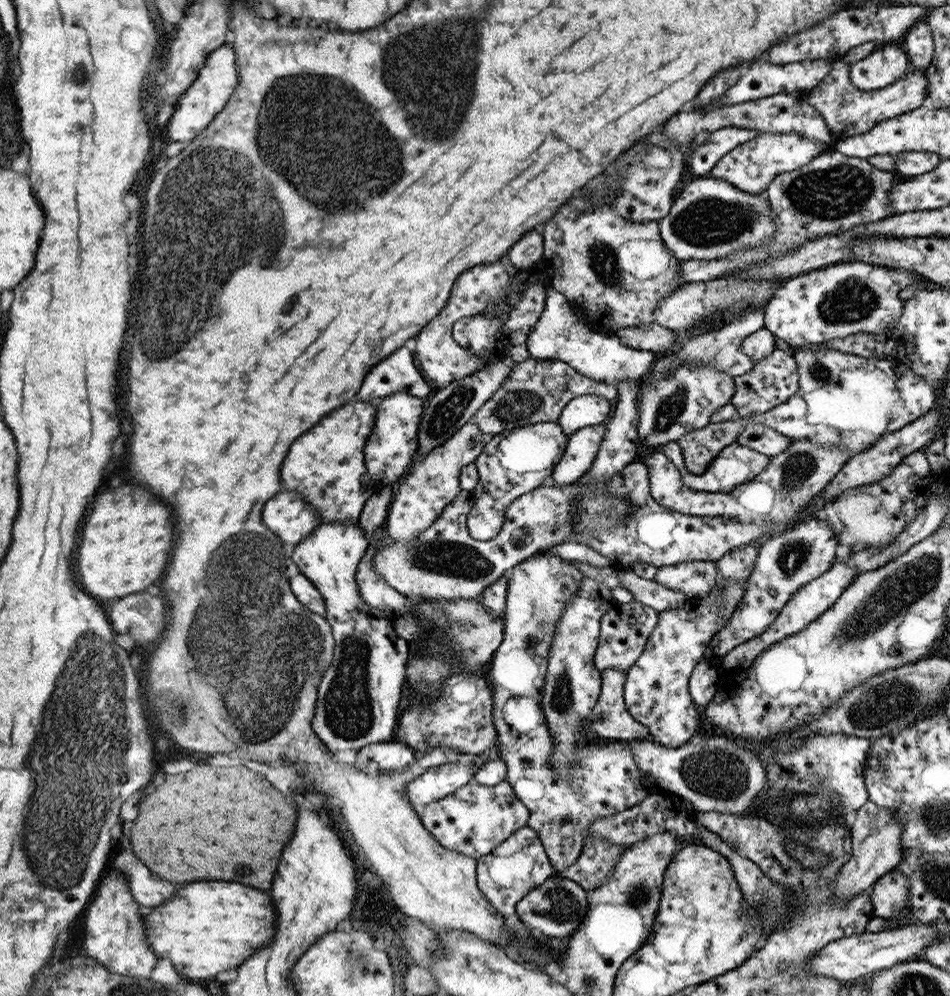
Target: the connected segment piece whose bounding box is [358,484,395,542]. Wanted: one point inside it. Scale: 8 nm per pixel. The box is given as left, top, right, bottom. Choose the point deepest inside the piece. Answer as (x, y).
(377, 509)

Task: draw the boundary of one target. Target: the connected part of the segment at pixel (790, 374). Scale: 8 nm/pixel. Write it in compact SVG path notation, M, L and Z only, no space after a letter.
M774 350L767 357L755 362L755 366L748 372L733 378L736 390L732 403L736 408L733 417L737 420L759 416L763 412L772 410L774 406L786 402L799 389L799 374L796 359L787 351Z

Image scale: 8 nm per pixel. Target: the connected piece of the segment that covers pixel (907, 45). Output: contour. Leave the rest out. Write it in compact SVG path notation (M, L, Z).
M926 20L918 22L906 33L900 44L904 53L909 57L911 66L926 68L934 59L934 42Z

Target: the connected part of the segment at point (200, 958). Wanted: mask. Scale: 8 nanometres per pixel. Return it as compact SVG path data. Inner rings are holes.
M236 882L186 884L182 890L178 890L178 898L172 898L170 902L166 902L166 906L154 908L146 922L150 922L150 942L154 942L154 950L158 950L158 956L168 958L184 978L194 980L212 978L218 972L238 968L256 950L268 946L272 942L272 936L276 934L276 910L270 896L262 890Z

